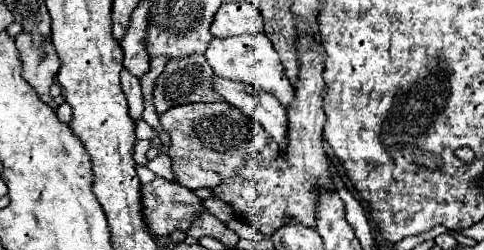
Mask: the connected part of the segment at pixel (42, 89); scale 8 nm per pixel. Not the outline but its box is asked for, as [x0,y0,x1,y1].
[16,34,58,110]

